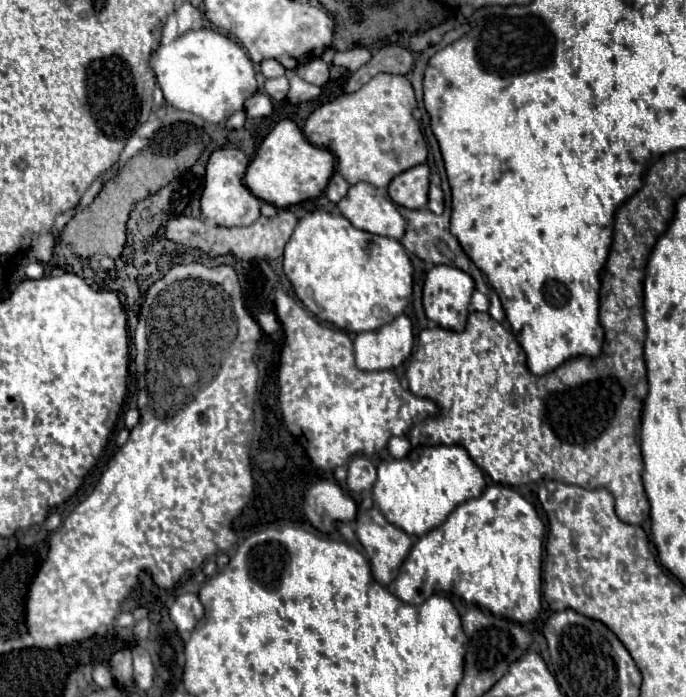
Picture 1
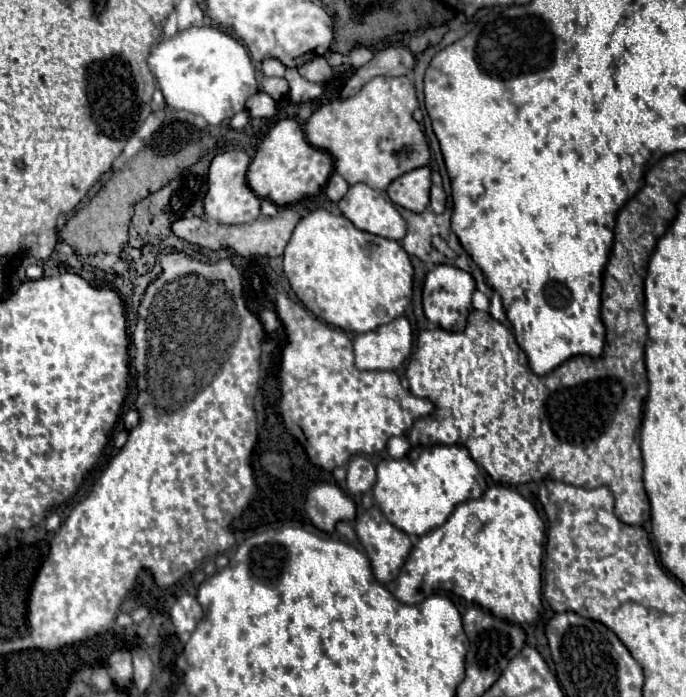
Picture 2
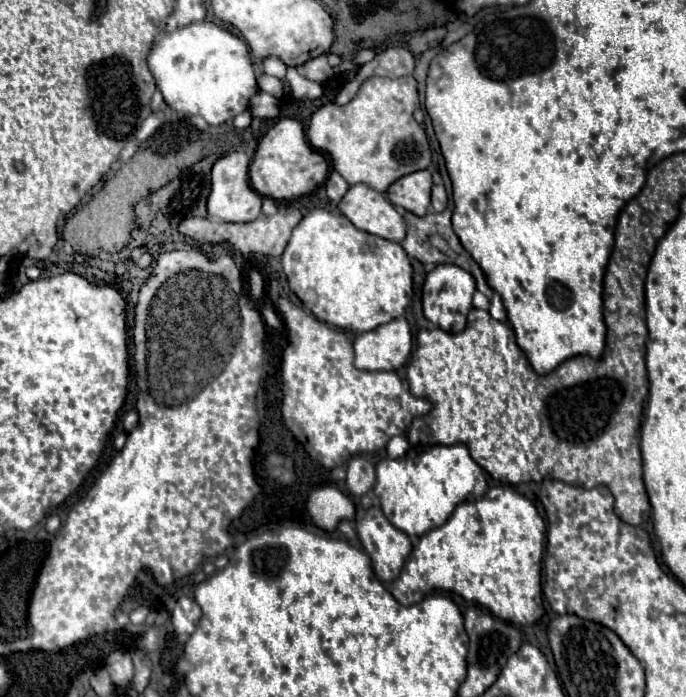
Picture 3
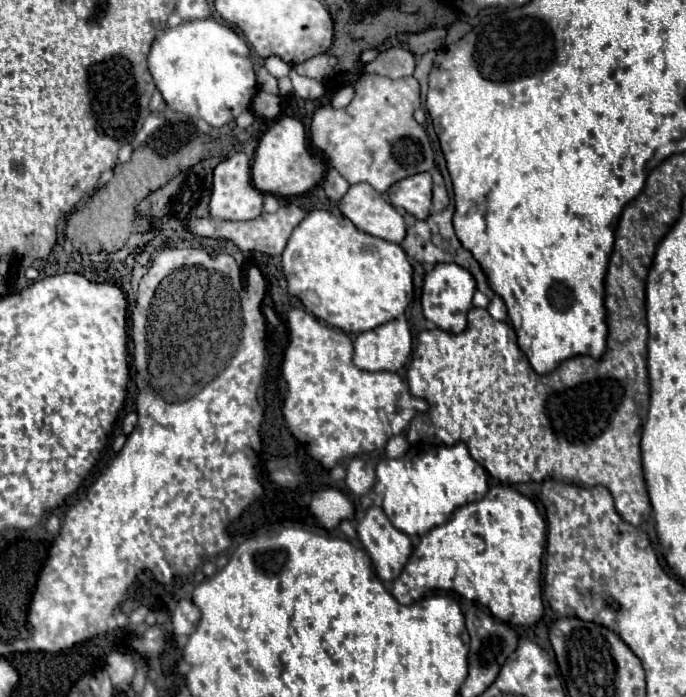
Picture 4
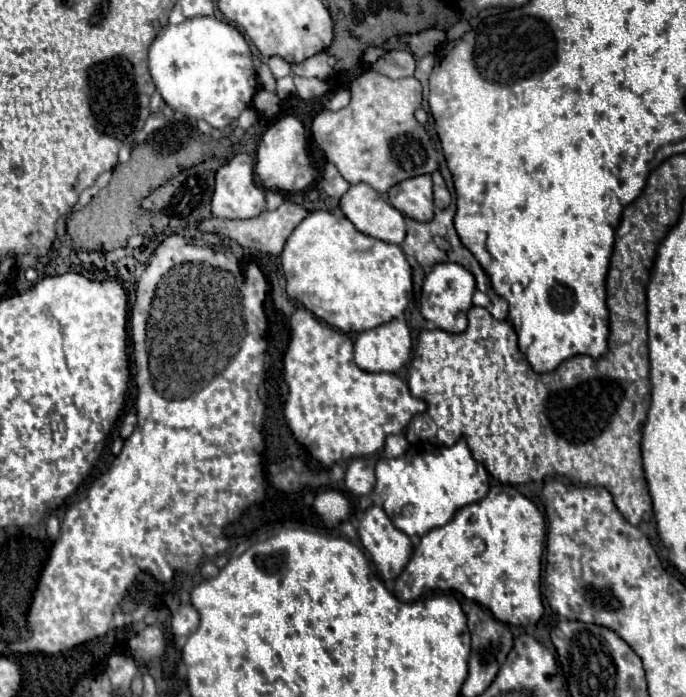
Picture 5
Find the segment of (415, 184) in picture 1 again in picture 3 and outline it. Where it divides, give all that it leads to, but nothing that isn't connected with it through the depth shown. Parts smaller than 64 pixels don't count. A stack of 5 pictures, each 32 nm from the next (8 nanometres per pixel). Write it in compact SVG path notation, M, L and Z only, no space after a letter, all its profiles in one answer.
M418 170L396 180L386 190L386 194L394 206L402 206L404 210L416 216L424 216L430 204L430 188L432 188L430 170Z

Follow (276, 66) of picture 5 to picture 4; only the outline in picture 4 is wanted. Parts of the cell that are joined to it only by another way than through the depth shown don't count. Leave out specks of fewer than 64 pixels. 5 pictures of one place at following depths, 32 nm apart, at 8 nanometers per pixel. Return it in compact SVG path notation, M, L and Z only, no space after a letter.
M276 56L266 58L266 60L264 60L264 68L266 68L272 76L276 76L276 78L284 78L284 76L288 74L288 70L290 70L290 66L288 66L286 62L282 62L280 58L276 58Z

